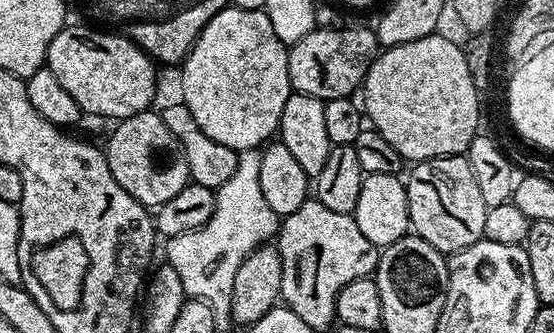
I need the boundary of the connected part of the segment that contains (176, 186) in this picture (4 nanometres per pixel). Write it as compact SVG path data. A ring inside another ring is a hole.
M159 111L139 112L115 125L108 140L106 155L108 165L122 190L126 190L139 204L155 210L161 204L170 202L178 190L190 182L186 158Z

